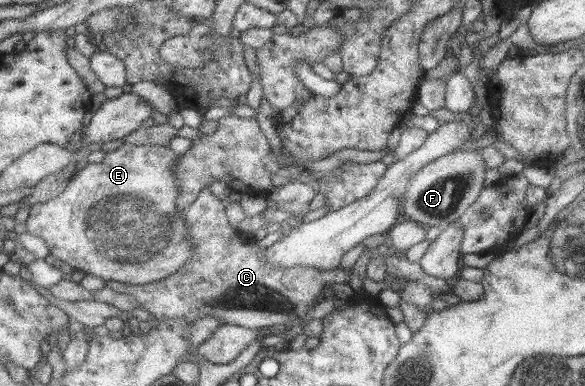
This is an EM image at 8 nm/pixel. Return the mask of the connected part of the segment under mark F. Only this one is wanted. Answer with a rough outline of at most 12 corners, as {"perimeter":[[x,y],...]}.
{"perimeter":[[454,150],[410,178],[402,218],[445,228],[483,189],[476,150]]}

